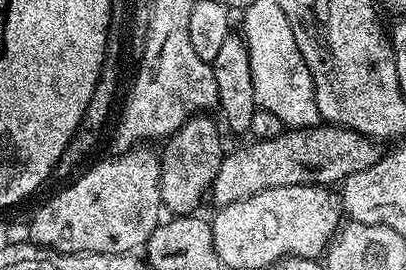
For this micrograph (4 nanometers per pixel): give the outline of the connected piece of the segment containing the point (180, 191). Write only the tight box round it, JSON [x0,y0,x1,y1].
[159,116,225,216]

